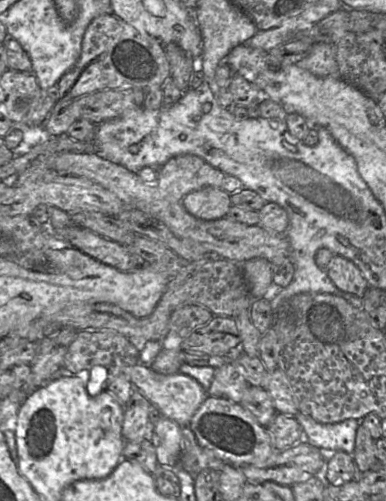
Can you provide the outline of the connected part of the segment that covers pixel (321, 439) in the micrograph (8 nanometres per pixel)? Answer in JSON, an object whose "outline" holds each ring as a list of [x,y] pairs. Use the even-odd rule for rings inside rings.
{"outline":[[[300,412],[294,417],[302,428],[303,440],[309,444],[326,454],[342,451],[353,455],[360,421],[347,419],[338,423],[324,424]]]}

